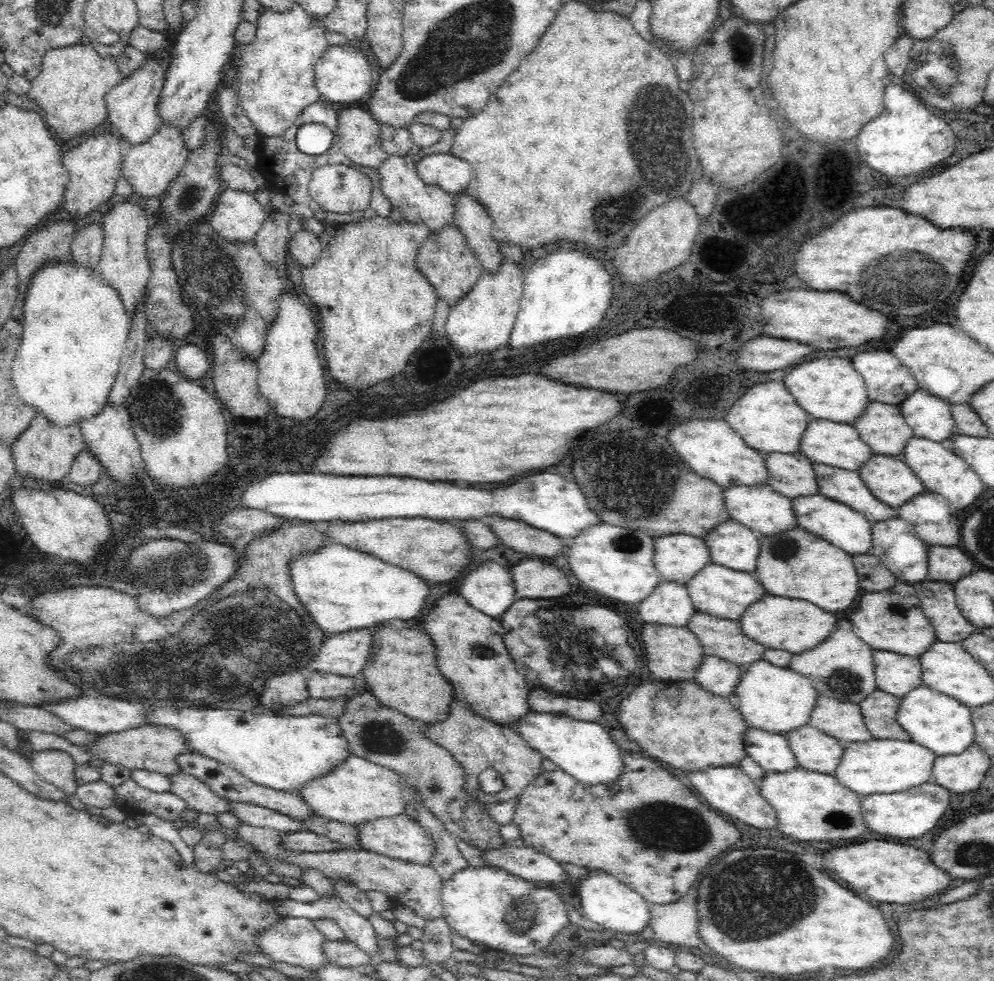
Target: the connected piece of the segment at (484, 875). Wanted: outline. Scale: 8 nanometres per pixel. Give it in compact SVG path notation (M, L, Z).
M469 866L456 871L452 878L443 884L441 900L444 920L452 931L468 938L474 945L484 946L487 950L497 950L513 957L542 954L542 948L569 923L566 904L554 890L536 888L532 881L498 868Z

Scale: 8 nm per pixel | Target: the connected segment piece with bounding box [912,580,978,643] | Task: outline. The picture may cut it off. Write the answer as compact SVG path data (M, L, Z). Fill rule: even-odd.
M924 580L924 582L916 582L912 586L914 586L916 594L920 596L920 604L922 604L925 618L932 625L938 641L960 643L965 638L968 638L970 634L974 634L978 630L960 612L955 599L953 583L928 582L928 580Z

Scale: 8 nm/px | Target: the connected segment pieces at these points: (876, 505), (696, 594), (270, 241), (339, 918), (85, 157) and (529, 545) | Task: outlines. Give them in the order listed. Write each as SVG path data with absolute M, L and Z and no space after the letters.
M811 462L816 476L818 493L851 506L861 512L871 523L881 519L898 517L897 509L881 503L866 487L858 471L843 470L836 466L826 466Z
M712 562L701 567L692 576L692 580L686 582L685 587L697 612L735 621L738 621L740 615L744 614L750 604L760 600L765 595L764 589L761 588L754 574L732 570Z
M276 211L276 214L272 218L267 217L266 222L262 224L262 228L258 230L256 236L254 236L254 243L256 248L259 250L259 253L262 255L262 258L266 262L270 262L272 266L279 267L279 271L284 273L286 270L286 258L287 253L289 252L288 248L288 222L291 222L292 216L290 214L283 213L281 211Z
M320 898L318 902L314 904L292 903L289 899L274 899L268 901L272 905L272 909L276 911L276 916L279 918L290 918L292 915L298 918L306 918L314 921L322 918L329 918L335 921L335 923L344 931L346 940L354 943L360 950L366 952L366 955L370 957L373 962L379 962L379 937L374 931L372 924L368 919L360 916L354 909L348 904L345 904L340 898Z
M108 132L82 140L76 148L72 148L68 152L68 156L63 156L63 165L69 172L68 182L63 194L63 208L67 210L71 218L82 221L86 219L88 214L96 211L100 204L111 199L117 179L121 175L122 161L120 144Z
M488 516L486 520L488 520L486 524L490 526L490 531L496 535L497 540L516 552L526 552L536 556L556 556L565 550L554 534L532 528L524 522L508 520L502 516Z

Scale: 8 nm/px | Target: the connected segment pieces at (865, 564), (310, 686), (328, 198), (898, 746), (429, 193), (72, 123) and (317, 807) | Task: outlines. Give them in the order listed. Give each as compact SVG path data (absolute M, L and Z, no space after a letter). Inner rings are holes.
M871 552L854 554L852 560L857 570L859 586L864 590L886 590L898 582L887 566Z
M312 672L307 674L307 682L306 682L306 691L308 691L308 696L310 698L315 699L328 699L328 698L336 698L337 696L342 696L346 694L348 689L353 688L353 684L355 683L356 678L351 677L339 677L334 676L324 672Z
M324 164L312 172L309 193L324 210L356 216L371 201L373 184L358 168L345 164Z
M876 740L868 742L843 743L840 762L837 763L834 777L844 787L861 797L871 794L892 794L920 786L932 778L932 766L937 756L932 751L911 740Z
M388 154L380 166L376 168L381 191L390 201L392 208L398 208L403 218L410 222L423 220L431 232L442 230L448 222L453 222L454 214L453 197L444 192L439 186L425 183L419 177L416 170L416 163L412 162L410 155Z
M72 44L72 46L53 47L46 50L41 71L31 80L27 96L44 110L50 130L54 130L63 141L96 130L107 121L106 93L123 76L117 65L117 57L100 55L94 45Z
M350 754L326 774L302 782L295 793L304 799L314 814L355 827L372 819L405 813L406 803L401 795L401 784L402 780L396 771Z

